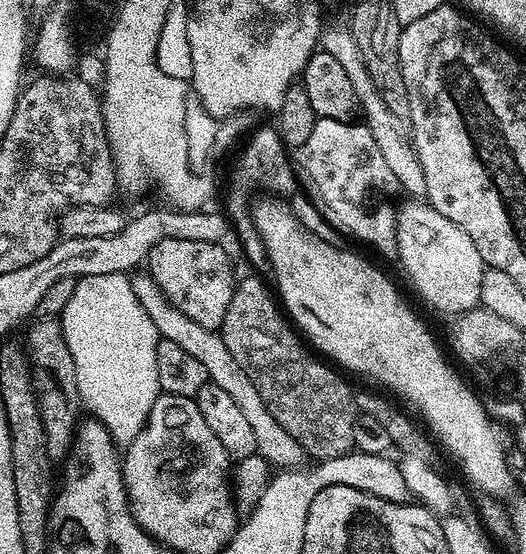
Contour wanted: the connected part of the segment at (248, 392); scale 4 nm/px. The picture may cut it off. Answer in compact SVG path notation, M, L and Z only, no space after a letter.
M148 272L134 273L129 278L129 283L135 292L135 298L139 300L139 304L143 304L143 312L147 312L147 316L151 316L151 324L155 324L158 335L171 340L171 344L179 344L179 348L183 348L183 352L195 356L195 360L199 360L199 364L203 364L203 368L207 368L209 381L219 388L223 388L223 392L228 392L231 395L231 400L235 400L236 406L242 410L243 416L253 431L257 453L269 463L270 467L304 467L307 462L305 449L287 432L287 428L283 428L283 424L279 424L279 420L275 420L275 416L271 416L271 412L267 412L267 404L263 404L255 384L251 384L251 376L247 376L247 372L243 372L243 368L239 368L239 360L235 360L235 356L231 356L231 348L227 348L227 344L223 344L220 333L203 328L201 324L195 324L189 316L183 316L183 312L179 312L179 308L175 308L175 304L171 304L167 300L167 296L161 294L159 284L155 284L155 280Z

